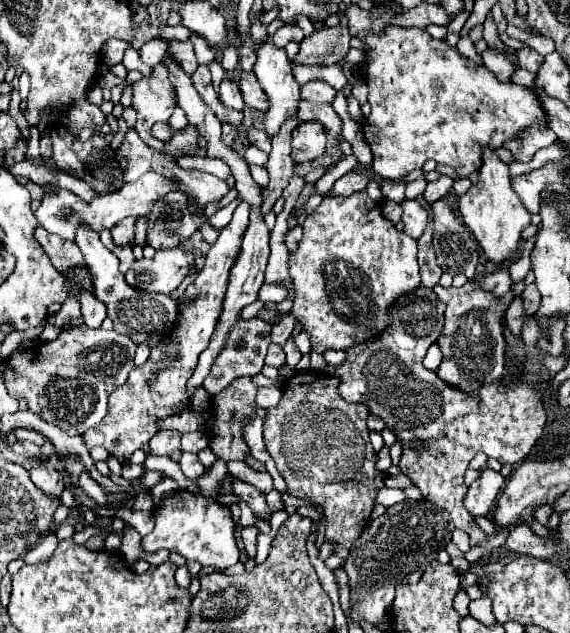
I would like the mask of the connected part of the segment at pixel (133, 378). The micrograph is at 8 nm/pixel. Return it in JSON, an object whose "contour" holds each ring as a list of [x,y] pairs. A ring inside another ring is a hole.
{"contour":[[[240,202],[234,210],[232,222],[220,232],[218,242],[210,248],[206,254],[206,264],[198,272],[196,280],[184,290],[184,294],[176,300],[178,304],[178,322],[174,324],[172,332],[162,338],[162,342],[152,348],[150,358],[134,368],[128,374],[128,380],[124,386],[118,386],[108,400],[108,414],[106,418],[86,430],[82,434],[86,448],[104,446],[120,464],[124,464],[136,450],[146,446],[150,438],[158,432],[158,422],[182,412],[188,402],[186,384],[190,374],[194,372],[194,366],[198,362],[198,354],[206,350],[210,338],[214,332],[214,324],[218,316],[222,314],[222,303],[228,286],[228,274],[230,266],[234,264],[234,256],[240,248],[242,234],[246,232],[250,206],[246,202]]]}

